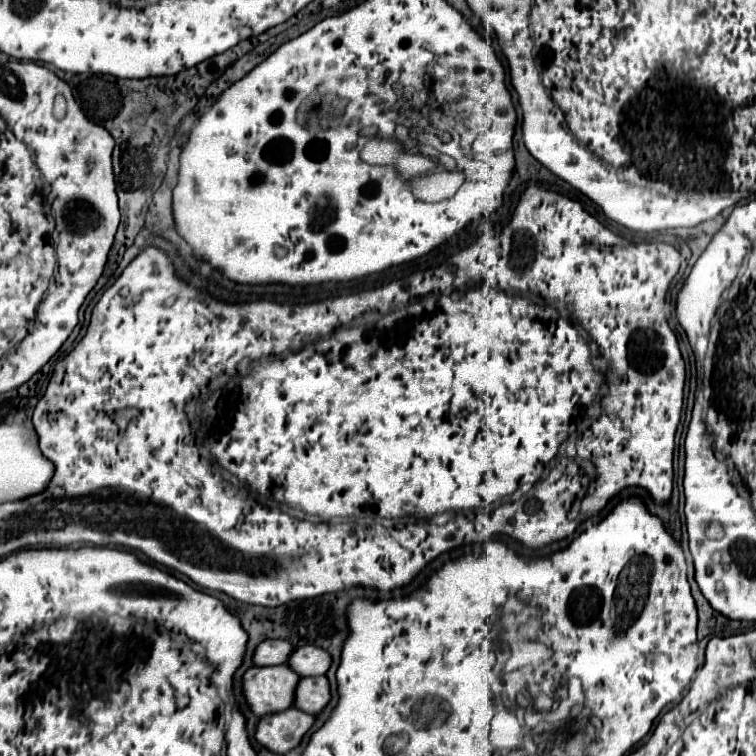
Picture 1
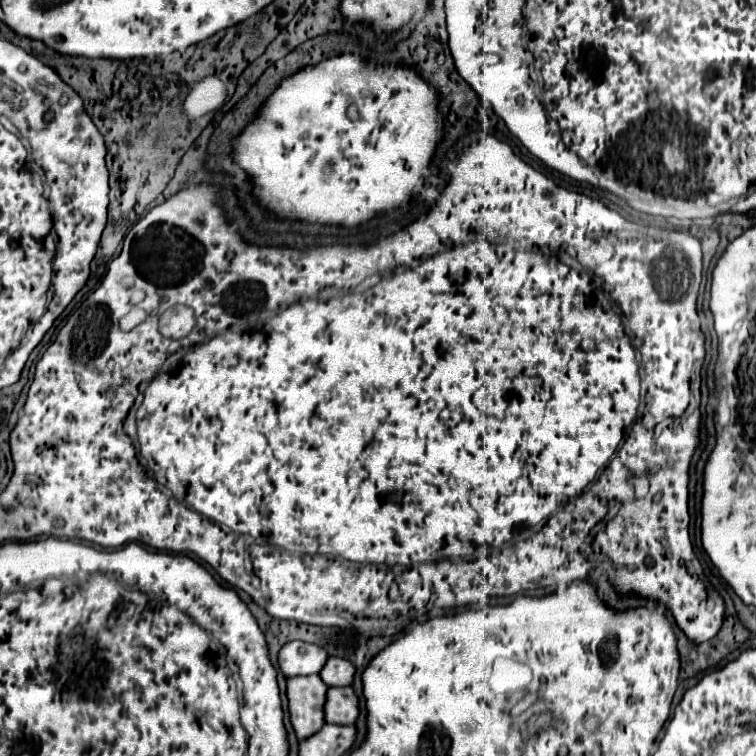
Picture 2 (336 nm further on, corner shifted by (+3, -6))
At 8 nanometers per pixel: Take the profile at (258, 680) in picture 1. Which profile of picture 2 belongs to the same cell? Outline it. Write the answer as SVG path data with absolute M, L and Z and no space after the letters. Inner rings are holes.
M318 674L288 678L288 712L298 740L312 736L324 726L324 702L328 686Z

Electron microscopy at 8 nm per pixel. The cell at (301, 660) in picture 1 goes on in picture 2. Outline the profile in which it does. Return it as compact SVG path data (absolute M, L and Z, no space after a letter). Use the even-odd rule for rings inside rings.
M330 656L320 672L320 678L326 686L350 686L354 678L354 666L344 658Z

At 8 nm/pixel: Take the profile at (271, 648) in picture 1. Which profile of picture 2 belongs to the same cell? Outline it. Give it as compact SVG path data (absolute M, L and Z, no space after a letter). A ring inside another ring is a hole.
M288 642L278 652L278 666L284 676L318 674L328 658L326 650L308 642Z

